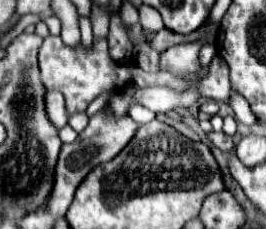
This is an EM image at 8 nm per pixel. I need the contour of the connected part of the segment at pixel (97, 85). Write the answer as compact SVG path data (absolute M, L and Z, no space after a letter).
M48 36L40 48L40 72L46 90L58 90L66 98L66 108L70 114L86 110L88 104L104 90L122 90L130 84L130 72L126 66L116 64L108 56L108 46L104 40L94 40L90 50L68 48L60 36Z

